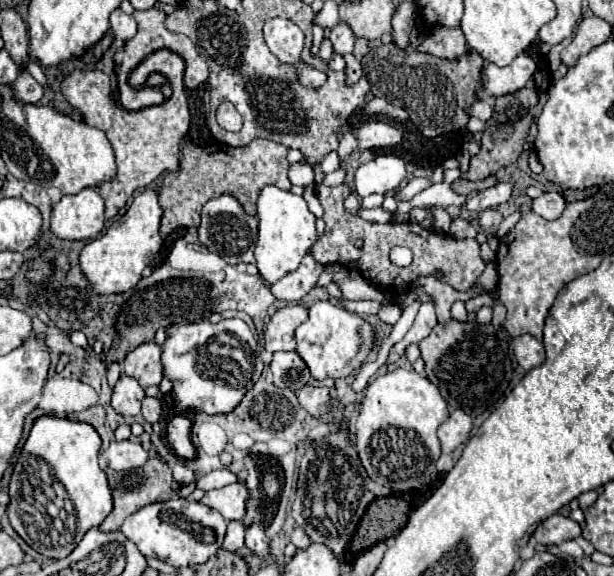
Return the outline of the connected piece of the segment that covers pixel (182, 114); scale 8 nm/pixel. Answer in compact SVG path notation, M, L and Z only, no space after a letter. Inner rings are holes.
M161 49L161 51L155 51L151 53L135 71L133 71L133 77L139 77L137 83L141 83L141 79L147 79L149 73L161 73L167 77L167 81L171 83L171 89L173 89L173 95L163 101L161 105L155 105L155 107L147 107L147 109L139 109L139 111L127 111L123 109L117 99L113 97L113 89L111 89L111 79L103 73L103 71L73 71L61 85L63 89L63 95L67 97L67 101L71 105L75 105L81 115L85 117L85 121L89 125L99 125L99 129L109 137L111 145L113 145L113 151L115 151L115 159L117 159L117 177L111 181L111 183L101 183L97 189L101 193L101 197L105 199L105 217L107 219L113 219L125 205L127 201L131 199L133 191L137 189L143 189L143 187L149 187L163 171L179 171L181 169L181 163L179 163L179 141L183 139L183 135L187 133L189 129L189 121L191 121L191 111L189 111L189 103L187 103L187 95L185 95L185 85L183 85L183 71L185 71L185 63L183 59L173 53L173 51L167 51L167 49Z

